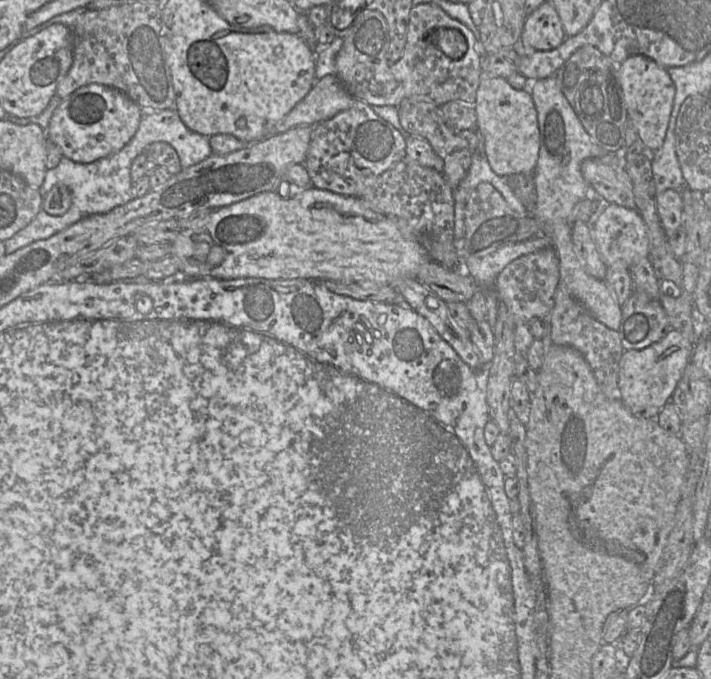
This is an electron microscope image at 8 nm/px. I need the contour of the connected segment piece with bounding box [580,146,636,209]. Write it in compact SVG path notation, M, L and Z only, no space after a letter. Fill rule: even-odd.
M624 146L600 158L587 158L580 165L584 179L605 203L635 209L633 183L625 169Z

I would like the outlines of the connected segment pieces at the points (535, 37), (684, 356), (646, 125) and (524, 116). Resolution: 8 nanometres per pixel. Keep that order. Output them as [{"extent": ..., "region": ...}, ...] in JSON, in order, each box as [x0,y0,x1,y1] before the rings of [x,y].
[{"extent":[519,1,565,51],"region":[[[545,1],[526,17],[519,41],[525,51],[548,51],[565,38],[557,11],[551,2]]]},{"extent":[618,329,694,419],"region":[[[671,329],[660,341],[641,350],[624,350],[618,372],[619,399],[635,416],[655,419],[669,402],[690,361],[694,343]]]},{"extent":[617,55,675,152],"region":[[[631,55],[617,65],[628,117],[638,130],[639,142],[645,149],[654,152],[662,146],[666,136],[673,108],[675,85],[667,68],[644,55]]]},{"extent":[474,73,540,176],"region":[[[481,73],[474,109],[491,169],[499,176],[533,173],[539,155],[540,131],[529,90],[516,90],[503,77]]]}]

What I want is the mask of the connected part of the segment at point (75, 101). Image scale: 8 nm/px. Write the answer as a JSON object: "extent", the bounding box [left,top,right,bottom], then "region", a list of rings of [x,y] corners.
{"extent":[46,84,141,163],"region":[[[88,84],[75,90],[54,110],[46,135],[62,150],[64,157],[78,163],[91,163],[122,149],[135,135],[141,107],[125,93],[101,84]]]}

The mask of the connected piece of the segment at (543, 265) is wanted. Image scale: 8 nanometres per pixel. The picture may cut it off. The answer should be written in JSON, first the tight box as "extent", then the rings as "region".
{"extent":[494,247,560,324],"region":[[[553,247],[523,255],[508,264],[497,276],[494,289],[512,316],[514,324],[529,323],[533,318],[549,316],[560,282],[559,258]]]}

